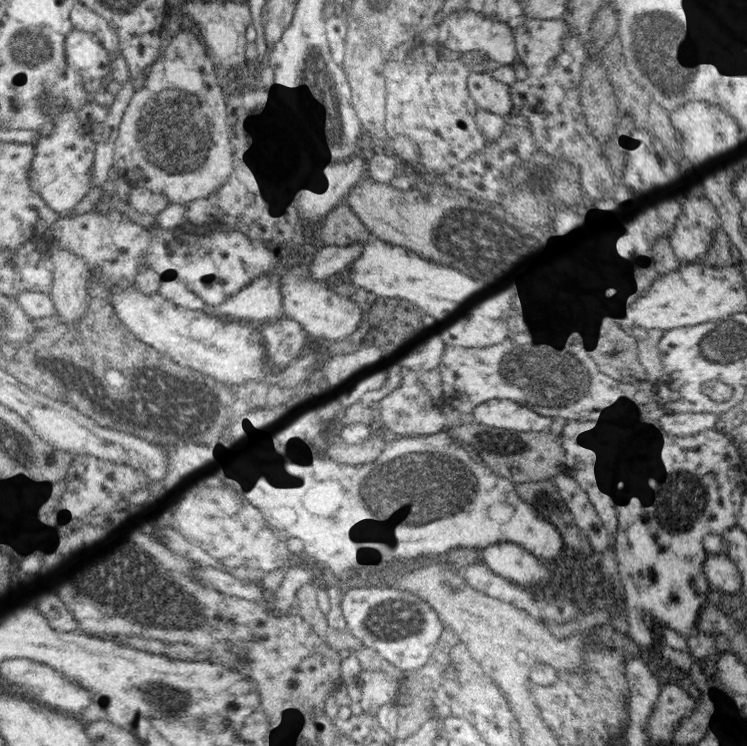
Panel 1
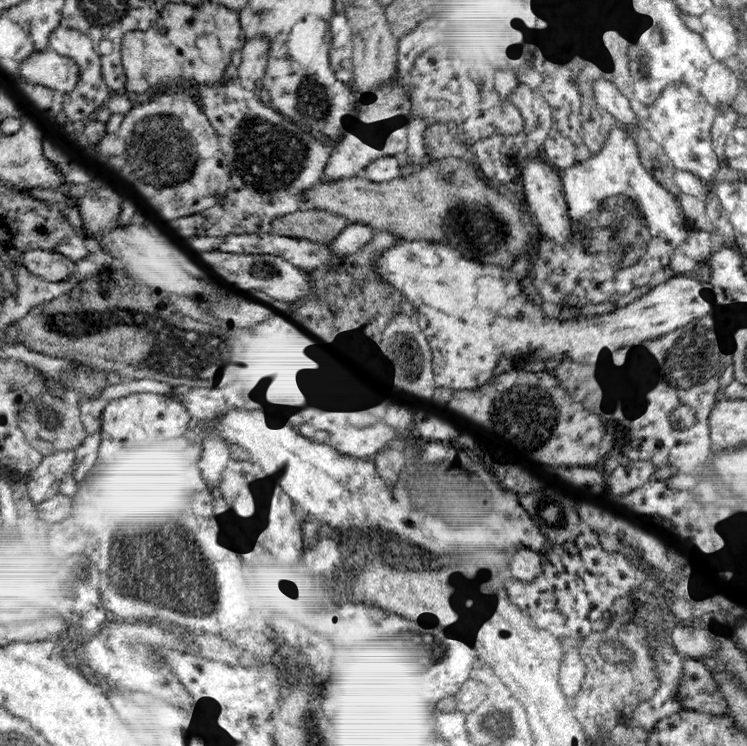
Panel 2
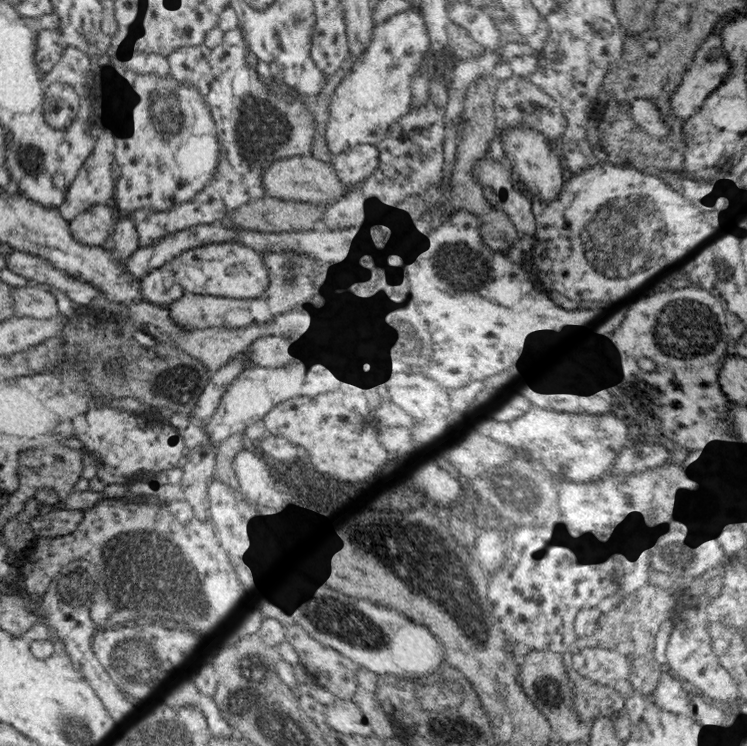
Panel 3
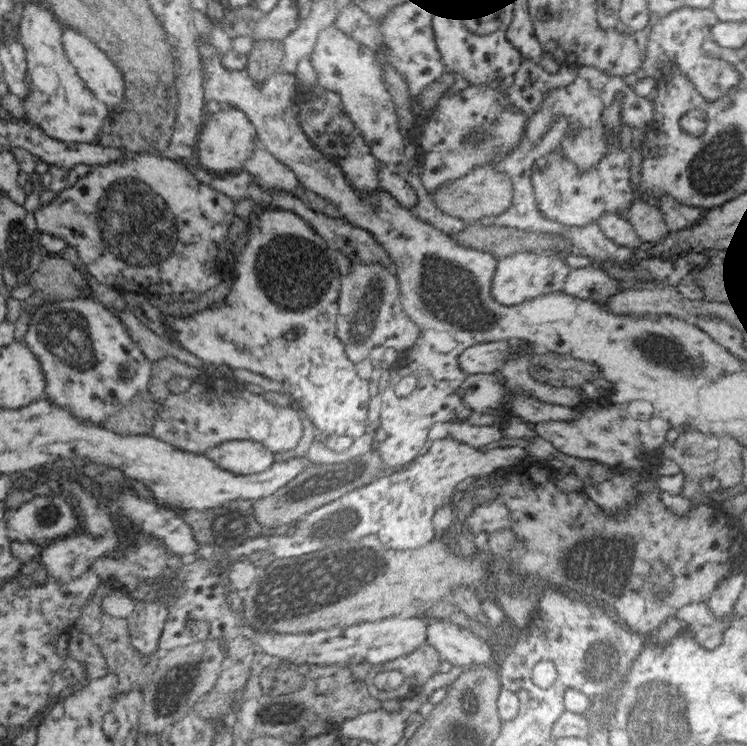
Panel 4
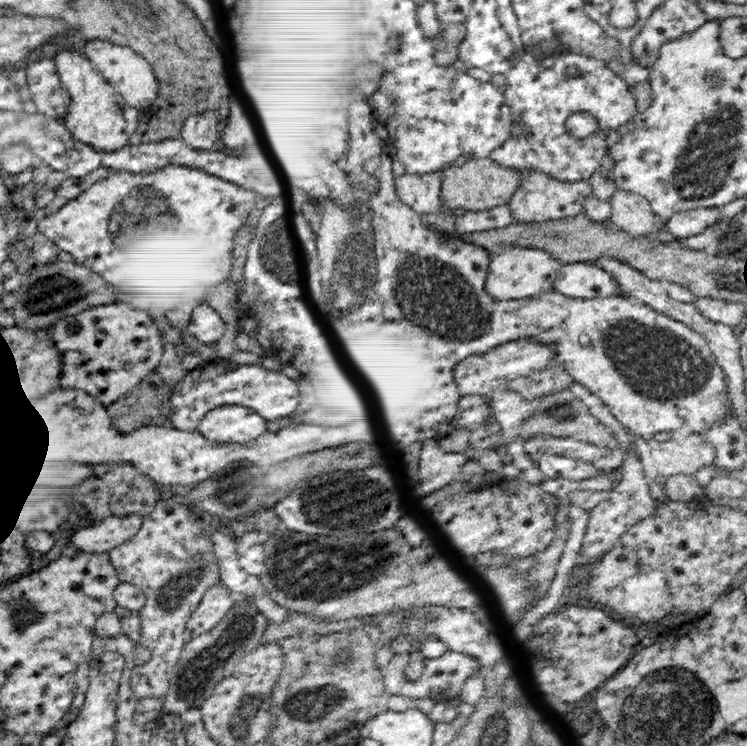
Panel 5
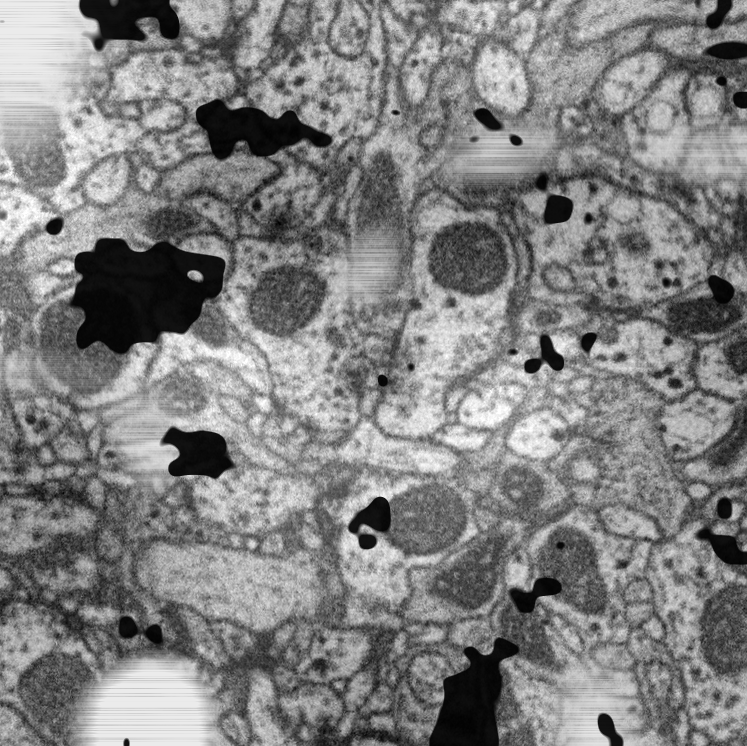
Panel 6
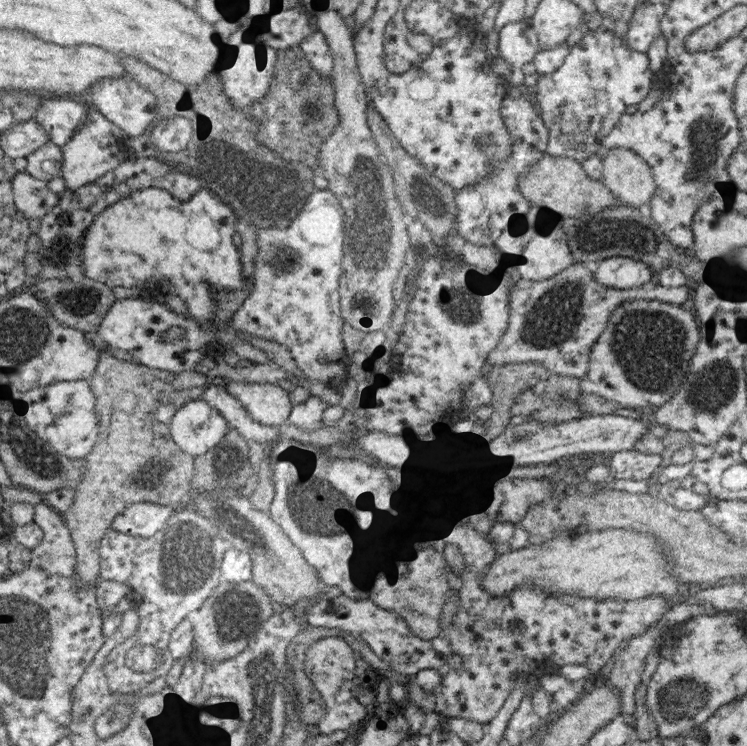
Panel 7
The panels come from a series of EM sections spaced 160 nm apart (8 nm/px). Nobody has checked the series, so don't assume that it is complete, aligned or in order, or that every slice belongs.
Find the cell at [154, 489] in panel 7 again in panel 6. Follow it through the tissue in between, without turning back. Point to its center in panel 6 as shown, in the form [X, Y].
[637, 475]

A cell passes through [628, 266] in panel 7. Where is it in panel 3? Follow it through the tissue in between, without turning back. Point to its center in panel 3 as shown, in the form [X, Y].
[160, 286]

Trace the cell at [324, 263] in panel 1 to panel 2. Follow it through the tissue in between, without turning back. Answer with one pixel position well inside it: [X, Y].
[354, 236]

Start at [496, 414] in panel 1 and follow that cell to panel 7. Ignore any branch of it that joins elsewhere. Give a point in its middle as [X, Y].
[196, 427]

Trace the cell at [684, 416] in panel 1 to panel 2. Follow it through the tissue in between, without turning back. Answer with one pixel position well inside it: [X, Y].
[624, 479]

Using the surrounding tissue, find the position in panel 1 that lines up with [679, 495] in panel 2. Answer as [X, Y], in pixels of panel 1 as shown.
[720, 454]

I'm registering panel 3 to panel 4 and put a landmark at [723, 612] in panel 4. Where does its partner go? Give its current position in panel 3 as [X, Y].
[9, 602]

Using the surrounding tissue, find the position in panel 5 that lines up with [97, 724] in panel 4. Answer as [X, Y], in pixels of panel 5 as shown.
[121, 718]

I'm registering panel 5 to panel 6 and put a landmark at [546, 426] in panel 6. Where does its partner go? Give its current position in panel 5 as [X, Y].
[215, 414]

